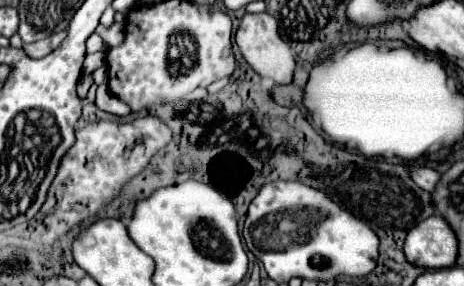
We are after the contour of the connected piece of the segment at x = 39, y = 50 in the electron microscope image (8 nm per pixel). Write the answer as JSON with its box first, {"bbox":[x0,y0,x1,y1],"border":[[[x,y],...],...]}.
{"bbox":[24,30,66,58],"border":[[[66,30],[60,32],[60,34],[52,34],[52,36],[48,36],[48,38],[44,38],[44,40],[38,40],[38,42],[24,44],[24,50],[26,50],[30,56],[40,58],[40,56],[46,56],[46,54],[50,54],[52,50],[56,50],[64,38],[66,38]]]}

